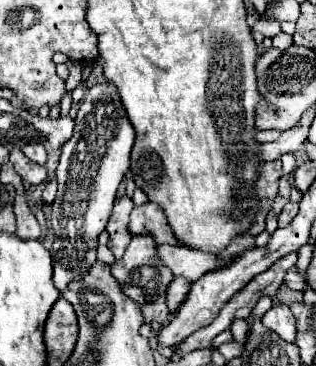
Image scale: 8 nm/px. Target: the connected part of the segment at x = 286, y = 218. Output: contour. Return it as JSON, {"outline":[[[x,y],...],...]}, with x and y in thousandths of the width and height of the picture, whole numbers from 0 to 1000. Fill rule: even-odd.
{"outline":[[[908,555],[902,571],[883,587],[883,620],[908,620],[927,604],[927,593],[940,587],[940,577],[946,577],[946,560],[940,555]]]}

